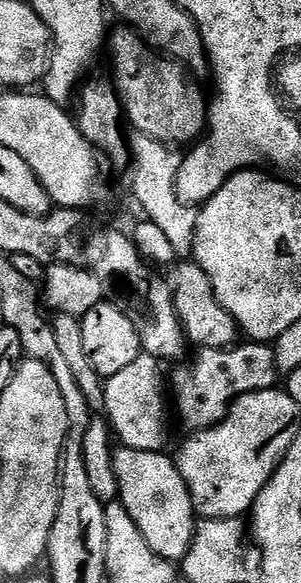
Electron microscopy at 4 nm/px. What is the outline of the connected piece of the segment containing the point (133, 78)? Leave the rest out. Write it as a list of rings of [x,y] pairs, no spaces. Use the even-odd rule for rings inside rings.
[[[118,27],[114,38],[109,38],[110,61],[114,64],[114,77],[112,84],[118,91],[122,102],[122,111],[127,122],[134,124],[135,134],[151,137],[171,147],[189,146],[197,142],[208,129],[208,97],[202,94],[202,89],[197,85],[185,65],[153,50],[133,29]]]

